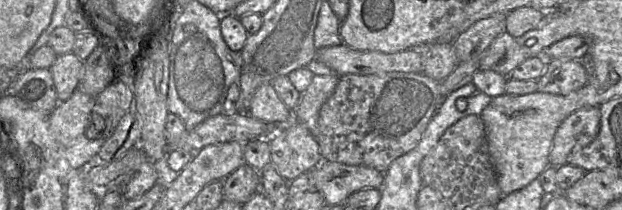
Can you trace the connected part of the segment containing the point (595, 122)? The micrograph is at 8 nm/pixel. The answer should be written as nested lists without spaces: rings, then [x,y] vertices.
[[[597,106],[583,107],[568,117],[557,128],[549,153],[549,166],[560,168],[567,164],[570,154],[588,146],[600,130],[601,113]]]

